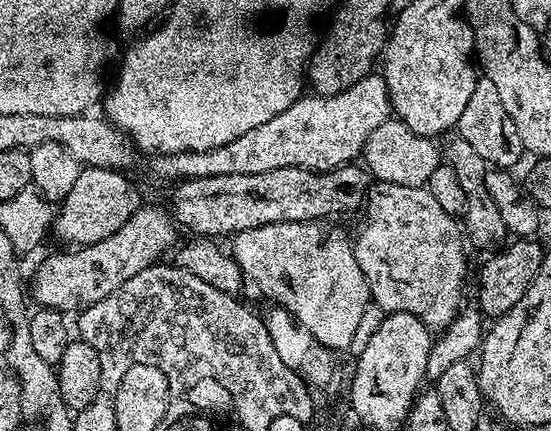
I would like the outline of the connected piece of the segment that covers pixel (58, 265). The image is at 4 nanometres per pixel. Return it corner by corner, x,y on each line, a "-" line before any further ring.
141,205
140,210
114,232
114,236
106,236
106,240
98,240
98,244
68,248
65,254
52,254
42,259
32,274
32,282
30,278
31,301
33,298
37,307
61,312
79,312
98,304
98,300
106,300
114,288
122,288
126,280
159,263
163,259
160,257
177,245
176,230
177,223
167,209

